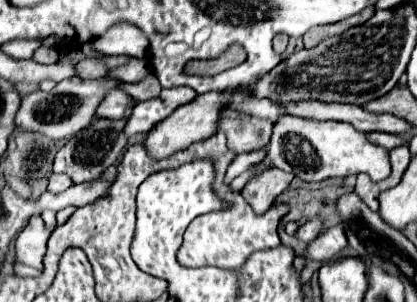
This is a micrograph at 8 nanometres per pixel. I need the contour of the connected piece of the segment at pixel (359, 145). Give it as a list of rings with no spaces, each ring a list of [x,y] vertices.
[[[281,114],[273,124],[273,136],[267,152],[273,168],[293,172],[307,182],[321,182],[325,178],[343,178],[349,174],[365,172],[371,180],[383,180],[389,176],[391,166],[387,150],[371,144],[363,132],[337,120],[313,120],[291,114]]]

